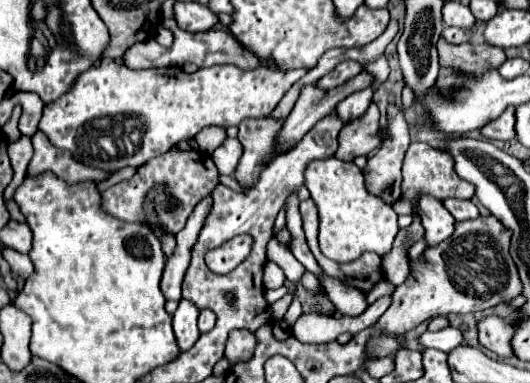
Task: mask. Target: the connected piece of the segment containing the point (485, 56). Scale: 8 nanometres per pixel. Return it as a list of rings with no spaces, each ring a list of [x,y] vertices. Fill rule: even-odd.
[[[440,38],[436,46],[442,68],[460,68],[480,74],[488,72],[490,68],[500,68],[500,64],[506,60],[504,50],[490,44],[448,44]]]

